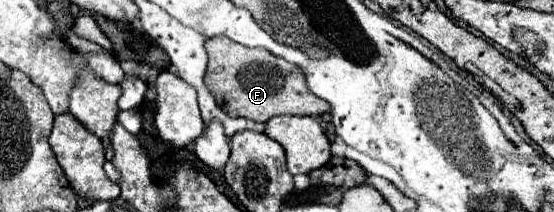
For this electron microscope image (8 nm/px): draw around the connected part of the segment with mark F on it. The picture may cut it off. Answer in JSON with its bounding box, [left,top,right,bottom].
[205,36,329,122]

